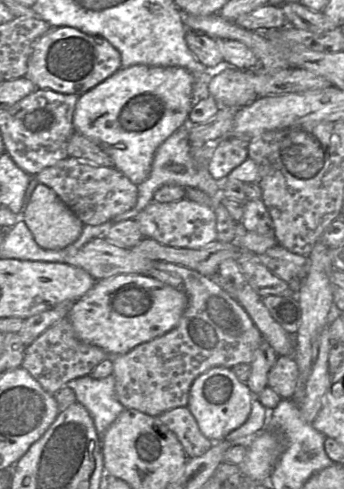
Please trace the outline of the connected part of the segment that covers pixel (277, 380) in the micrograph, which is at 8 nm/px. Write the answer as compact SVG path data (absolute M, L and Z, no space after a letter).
M280 356L268 374L268 386L282 399L292 399L298 376L299 370L294 357Z

